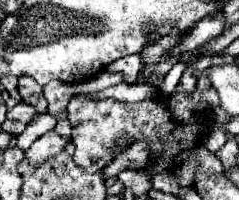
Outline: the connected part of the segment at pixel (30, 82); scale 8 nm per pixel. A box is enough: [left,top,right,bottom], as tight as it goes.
[18,76,48,114]

